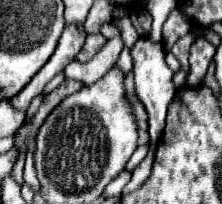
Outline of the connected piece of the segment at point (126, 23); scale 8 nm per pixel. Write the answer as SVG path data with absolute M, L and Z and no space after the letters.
M126 16L121 19L113 19L112 21L120 30L120 37L125 46L131 49L134 43L139 39L139 35L131 23L130 17Z

